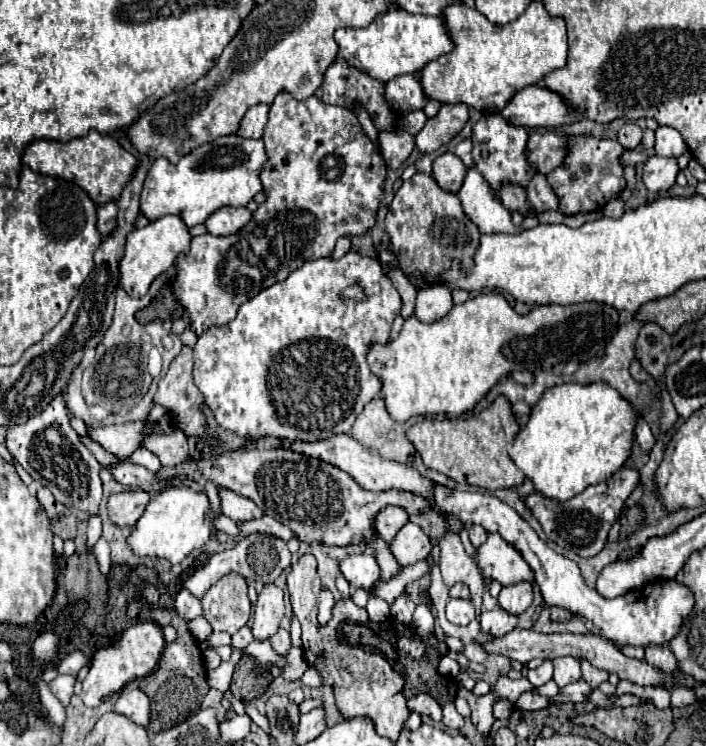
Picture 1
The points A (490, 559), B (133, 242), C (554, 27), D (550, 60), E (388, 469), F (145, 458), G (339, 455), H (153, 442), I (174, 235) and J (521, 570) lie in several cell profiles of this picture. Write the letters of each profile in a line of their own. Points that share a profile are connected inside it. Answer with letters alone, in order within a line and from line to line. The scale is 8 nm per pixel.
A J
B I
C D
E G
F
H

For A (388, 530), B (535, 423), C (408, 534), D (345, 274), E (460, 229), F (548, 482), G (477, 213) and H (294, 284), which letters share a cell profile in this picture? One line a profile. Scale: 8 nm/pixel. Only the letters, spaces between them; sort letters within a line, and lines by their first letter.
A
B F
C
D H
E
G

